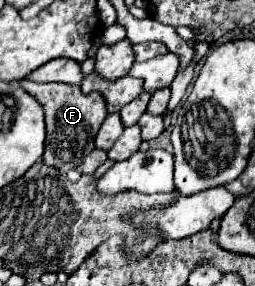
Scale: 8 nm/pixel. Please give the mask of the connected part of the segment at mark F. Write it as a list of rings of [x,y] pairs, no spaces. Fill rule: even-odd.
[[[22,79],[20,85],[42,103],[46,113],[46,151],[44,163],[66,173],[68,169],[80,167],[84,157],[94,149],[94,137],[106,119],[106,101],[98,93],[90,97],[82,95],[80,85],[62,85],[62,83],[34,83]]]

